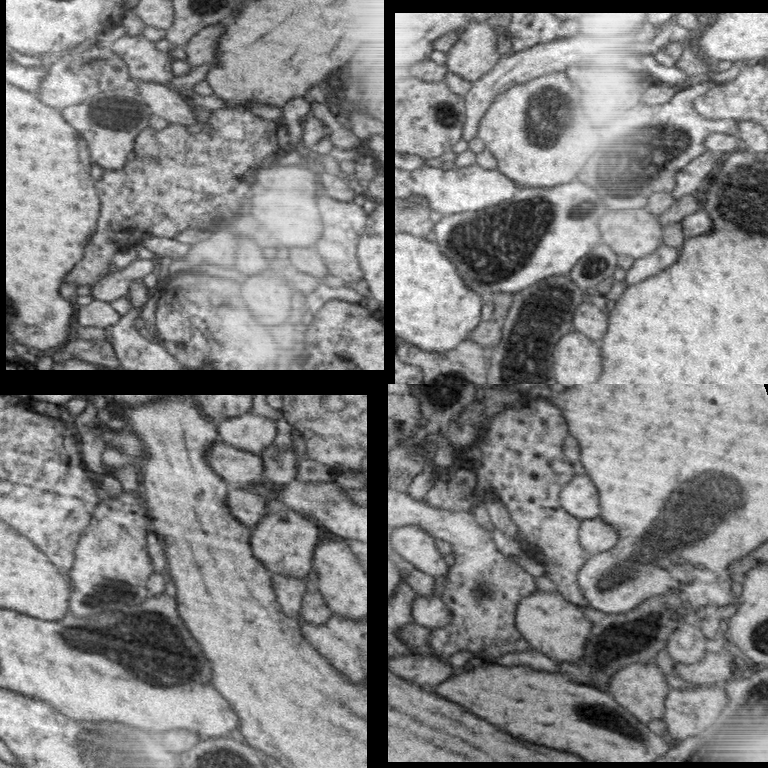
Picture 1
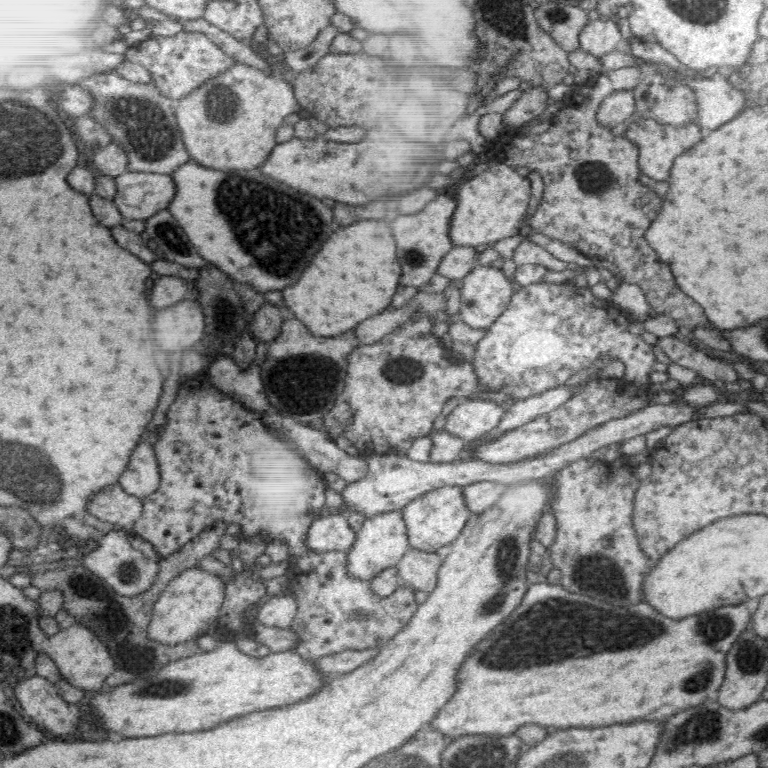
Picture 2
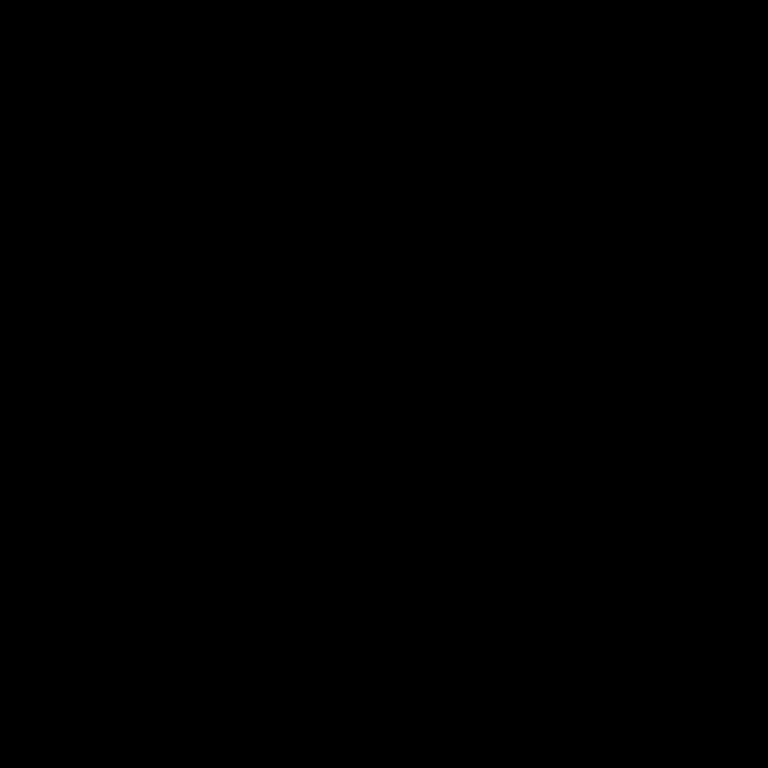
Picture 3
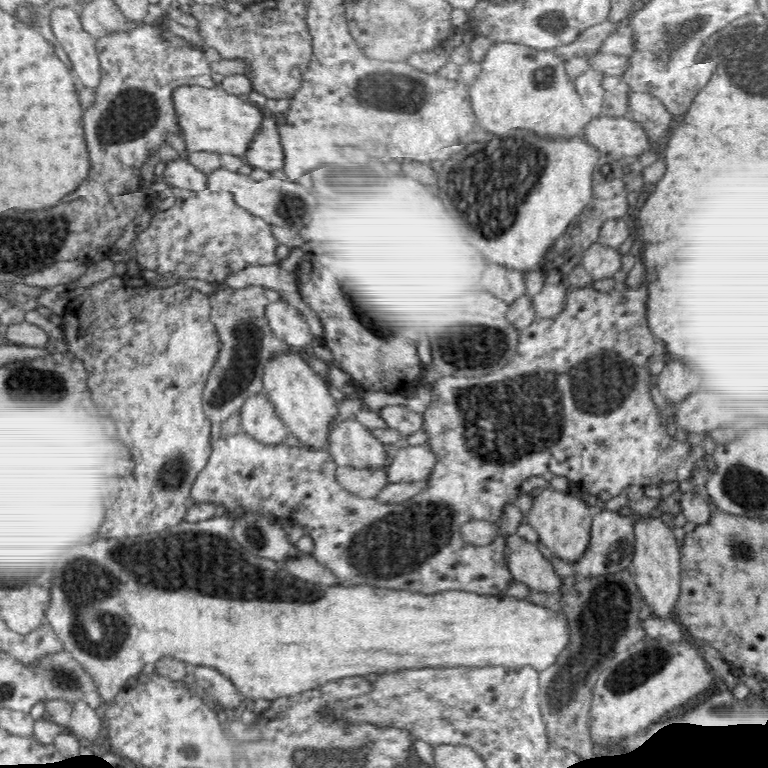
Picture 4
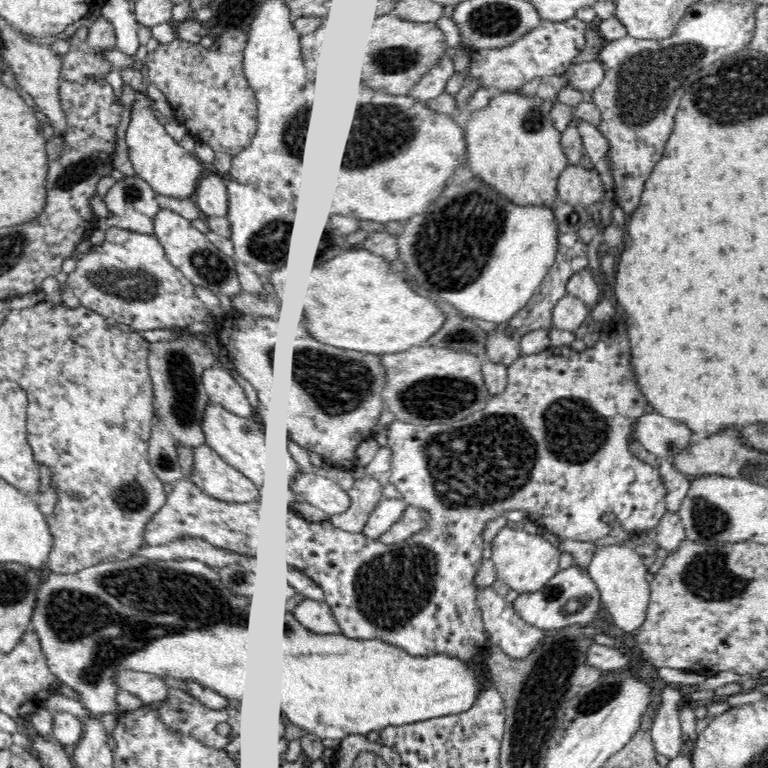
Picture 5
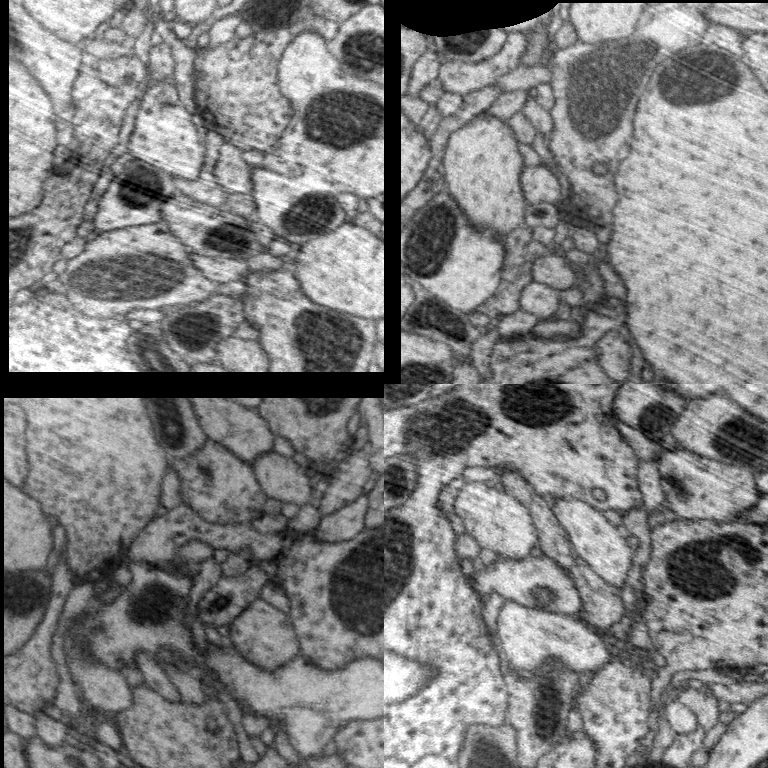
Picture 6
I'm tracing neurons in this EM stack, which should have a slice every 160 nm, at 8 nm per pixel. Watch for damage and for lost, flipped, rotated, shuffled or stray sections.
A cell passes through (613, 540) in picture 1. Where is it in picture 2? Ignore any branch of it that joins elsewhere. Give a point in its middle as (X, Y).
(111, 505)

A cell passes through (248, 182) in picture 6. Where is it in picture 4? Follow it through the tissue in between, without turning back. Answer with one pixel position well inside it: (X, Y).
(266, 155)

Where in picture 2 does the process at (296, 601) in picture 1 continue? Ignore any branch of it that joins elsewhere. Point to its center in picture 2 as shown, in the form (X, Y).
(420, 567)

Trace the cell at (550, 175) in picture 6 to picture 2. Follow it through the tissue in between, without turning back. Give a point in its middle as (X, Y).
(138, 195)

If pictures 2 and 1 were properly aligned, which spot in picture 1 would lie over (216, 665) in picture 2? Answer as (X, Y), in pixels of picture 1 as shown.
(493, 666)

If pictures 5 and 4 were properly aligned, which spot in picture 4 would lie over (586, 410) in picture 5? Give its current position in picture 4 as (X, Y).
(602, 351)

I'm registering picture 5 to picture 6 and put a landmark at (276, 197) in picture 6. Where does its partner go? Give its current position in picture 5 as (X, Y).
(227, 206)

